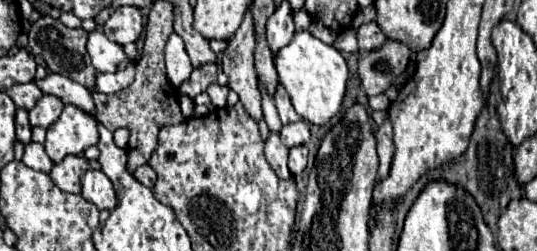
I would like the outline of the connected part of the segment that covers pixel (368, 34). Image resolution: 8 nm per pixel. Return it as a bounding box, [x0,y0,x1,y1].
[358,21,386,51]

